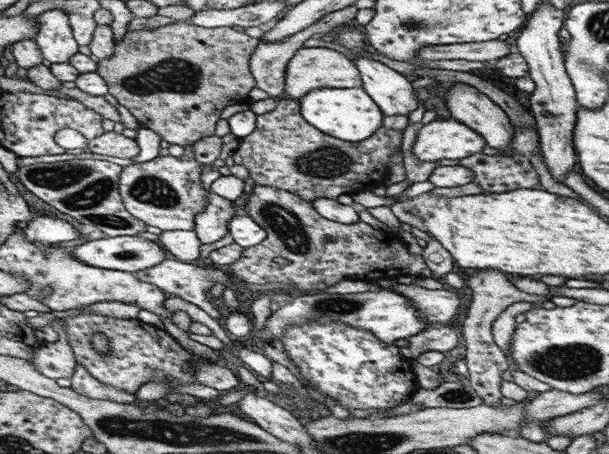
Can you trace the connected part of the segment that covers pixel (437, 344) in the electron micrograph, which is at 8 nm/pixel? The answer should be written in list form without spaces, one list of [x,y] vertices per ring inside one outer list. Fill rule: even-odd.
[[[432,325],[423,331],[420,331],[413,337],[408,337],[409,346],[399,347],[400,352],[406,358],[416,359],[418,355],[428,351],[449,351],[457,346],[461,341],[462,325],[458,327],[459,330],[449,325]]]

